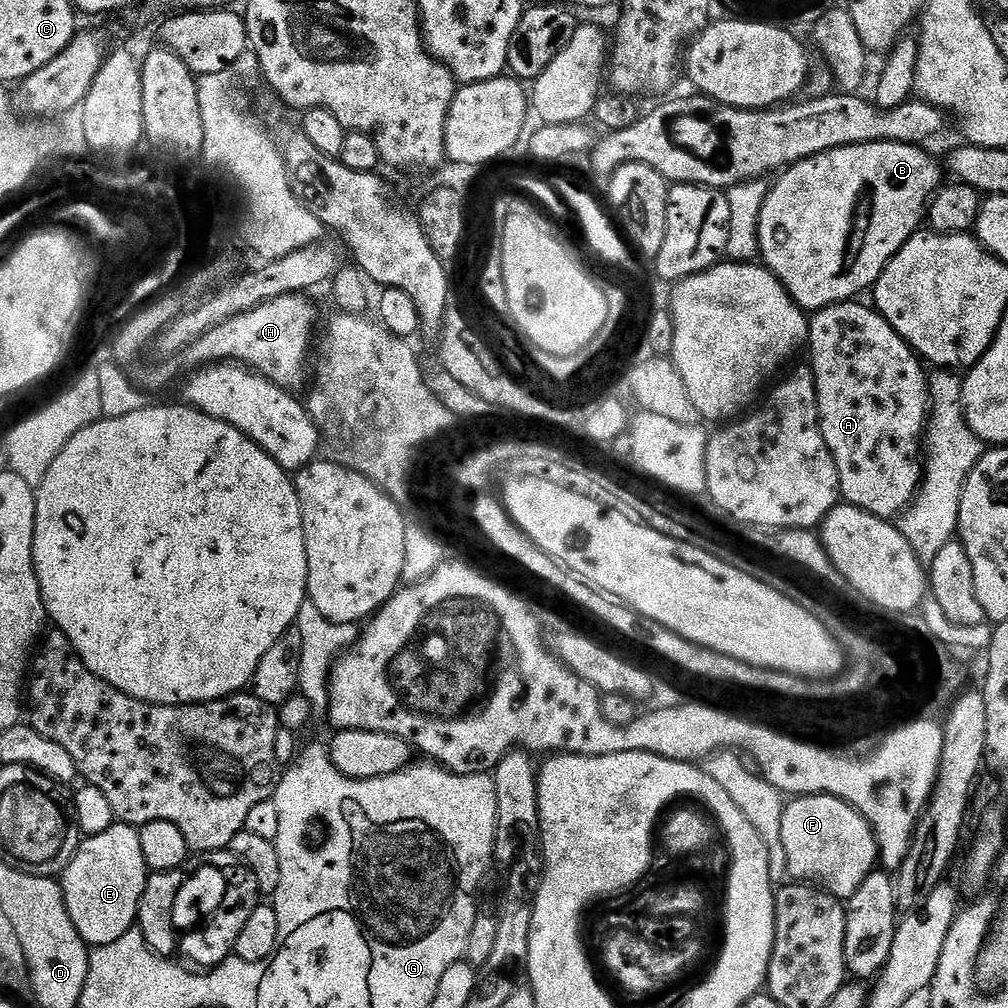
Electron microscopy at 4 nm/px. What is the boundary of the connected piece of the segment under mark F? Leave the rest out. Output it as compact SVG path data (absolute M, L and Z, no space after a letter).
M801 796L793 799L782 814L782 846L786 850L788 876L793 881L822 888L842 902L853 896L878 864L876 839L860 813L833 796Z

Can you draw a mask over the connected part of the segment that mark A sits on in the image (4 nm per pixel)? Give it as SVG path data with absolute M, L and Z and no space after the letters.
M845 302L842 304L832 304L829 308L821 308L819 312L815 313L808 325L806 352L812 355L810 367L816 379L820 429L822 430L822 438L826 438L826 446L838 466L841 497L847 503L860 508L864 512L872 512L875 516L885 518L896 518L903 514L909 504L916 499L922 483L925 469L925 465L922 463L922 441L926 436L928 417L930 415L930 376L927 371L924 373L925 365L922 363L920 357L896 333L894 326L890 326L890 322L886 322L886 318L882 318L875 307L869 306L867 303L865 303L866 305L860 303Z

